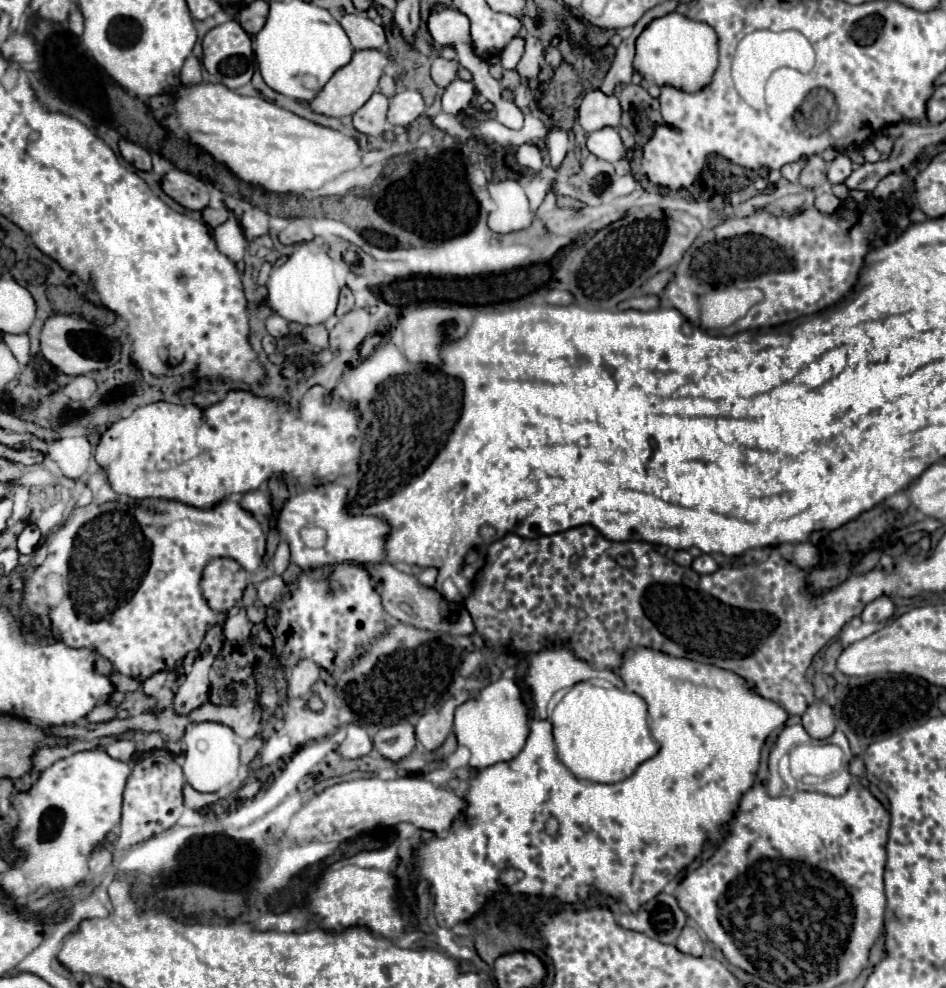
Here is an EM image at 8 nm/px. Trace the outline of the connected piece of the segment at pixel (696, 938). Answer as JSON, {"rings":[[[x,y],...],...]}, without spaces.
{"rings":[[[686,926],[686,928],[682,930],[682,934],[678,936],[676,946],[678,946],[684,954],[690,954],[690,956],[702,956],[702,954],[704,954],[704,940],[700,938],[698,930],[692,928],[692,926]]]}

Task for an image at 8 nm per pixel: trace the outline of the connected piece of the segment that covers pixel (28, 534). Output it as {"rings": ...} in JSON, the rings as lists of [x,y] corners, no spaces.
{"rings":[[[28,524],[28,526],[22,530],[22,534],[18,536],[18,552],[20,552],[20,554],[32,554],[32,552],[36,550],[40,538],[42,538],[42,534],[40,534],[40,530],[36,528],[36,524]]]}

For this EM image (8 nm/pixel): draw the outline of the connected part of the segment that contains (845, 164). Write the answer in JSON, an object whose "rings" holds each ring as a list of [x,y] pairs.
{"rings":[[[842,152],[828,164],[828,180],[832,184],[844,182],[850,176],[850,172],[852,172],[852,160]]]}

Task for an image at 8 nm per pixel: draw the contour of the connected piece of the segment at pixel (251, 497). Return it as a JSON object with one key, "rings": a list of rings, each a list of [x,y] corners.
{"rings":[[[260,490],[244,494],[242,508],[248,508],[248,512],[252,512],[254,516],[270,516],[270,514],[272,514],[270,498],[268,498],[266,494],[262,494]]]}

